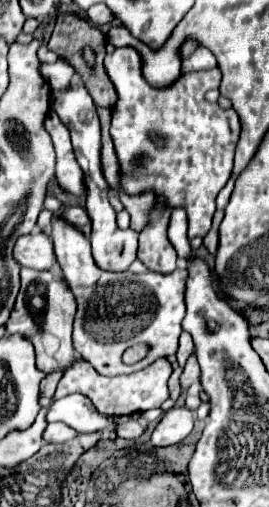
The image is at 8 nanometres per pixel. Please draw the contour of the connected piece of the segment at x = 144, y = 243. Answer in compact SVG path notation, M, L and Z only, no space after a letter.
M154 197L154 205L148 213L148 223L140 231L140 247L138 259L150 269L158 273L170 273L176 269L176 251L168 241L168 219L170 205L166 205L164 197Z

